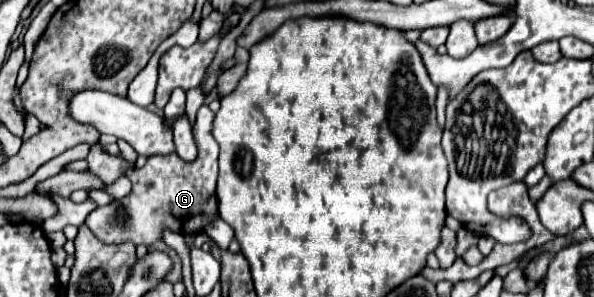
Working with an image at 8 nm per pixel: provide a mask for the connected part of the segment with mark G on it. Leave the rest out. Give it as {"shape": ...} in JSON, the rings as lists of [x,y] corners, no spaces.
{"shape":[[[204,104],[194,122],[194,140],[198,156],[192,162],[182,160],[178,154],[150,156],[146,166],[128,168],[126,176],[132,182],[132,192],[122,200],[112,200],[106,206],[98,206],[86,218],[86,226],[104,244],[144,244],[152,246],[162,240],[164,230],[178,234],[200,234],[206,226],[220,220],[216,202],[216,176],[218,176],[218,144],[210,134],[214,112]]]}

